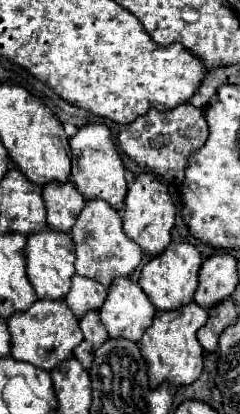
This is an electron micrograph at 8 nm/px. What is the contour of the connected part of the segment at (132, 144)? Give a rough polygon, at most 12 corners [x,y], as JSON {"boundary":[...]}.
{"boundary":[[190,103],[148,111],[118,133],[120,149],[180,185],[208,139]]}

